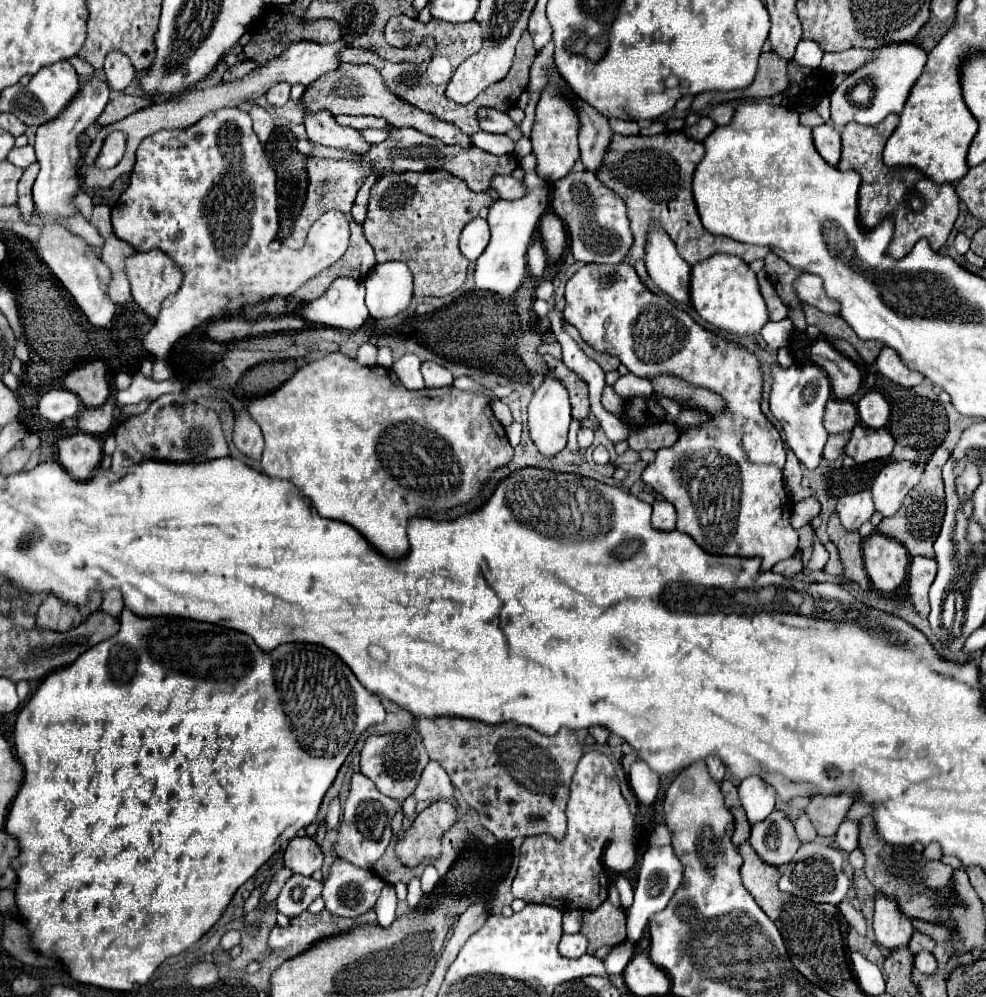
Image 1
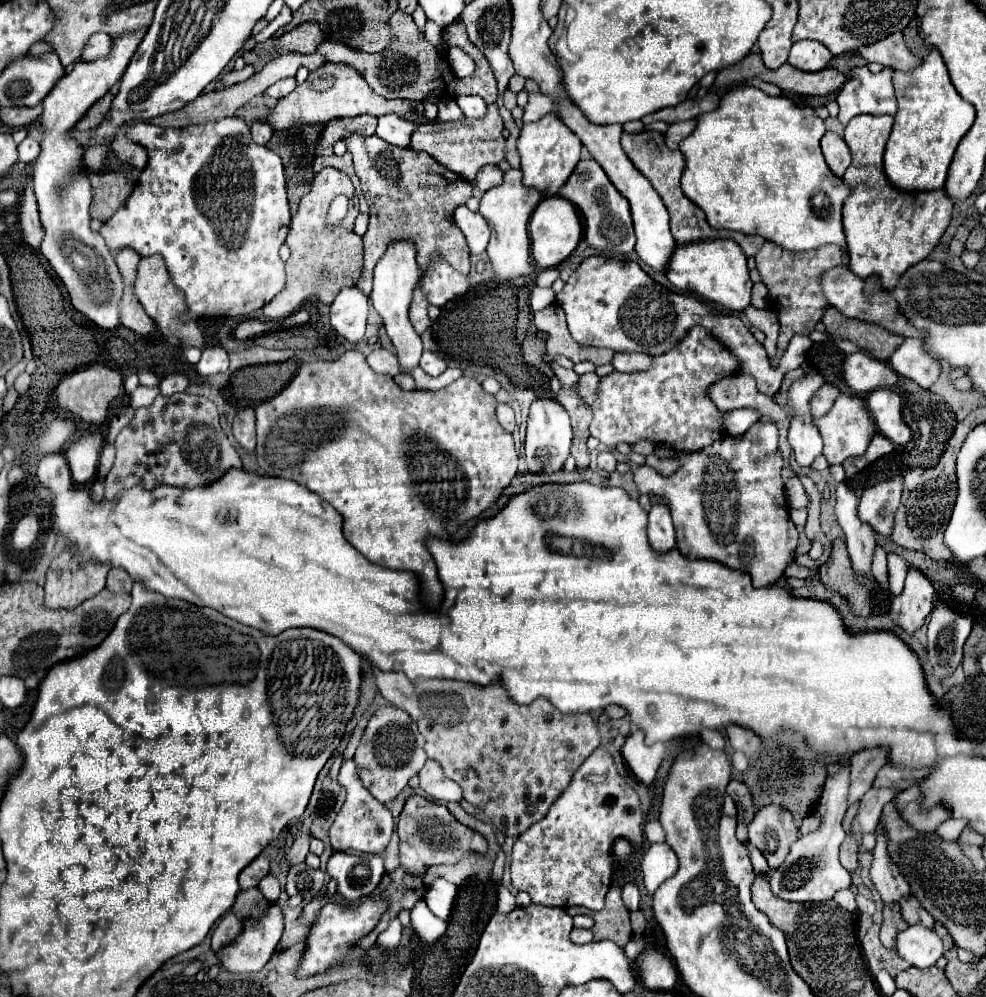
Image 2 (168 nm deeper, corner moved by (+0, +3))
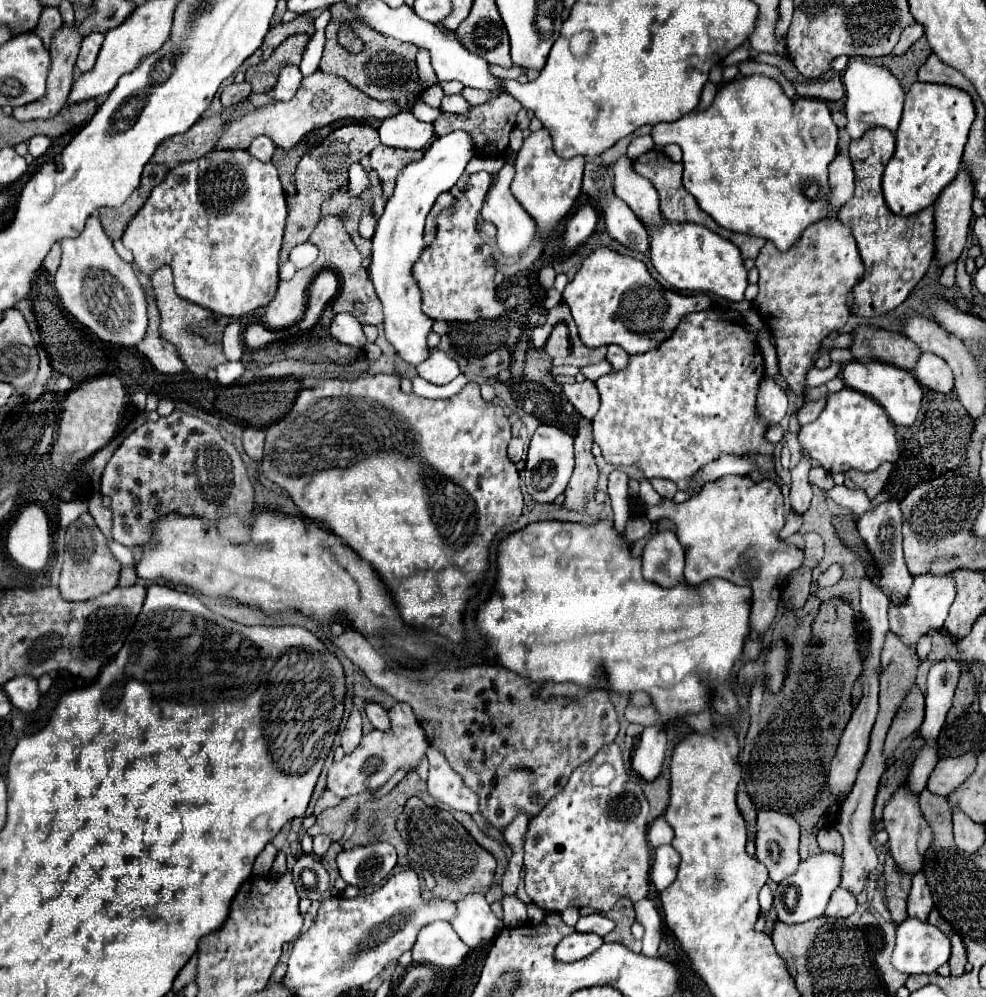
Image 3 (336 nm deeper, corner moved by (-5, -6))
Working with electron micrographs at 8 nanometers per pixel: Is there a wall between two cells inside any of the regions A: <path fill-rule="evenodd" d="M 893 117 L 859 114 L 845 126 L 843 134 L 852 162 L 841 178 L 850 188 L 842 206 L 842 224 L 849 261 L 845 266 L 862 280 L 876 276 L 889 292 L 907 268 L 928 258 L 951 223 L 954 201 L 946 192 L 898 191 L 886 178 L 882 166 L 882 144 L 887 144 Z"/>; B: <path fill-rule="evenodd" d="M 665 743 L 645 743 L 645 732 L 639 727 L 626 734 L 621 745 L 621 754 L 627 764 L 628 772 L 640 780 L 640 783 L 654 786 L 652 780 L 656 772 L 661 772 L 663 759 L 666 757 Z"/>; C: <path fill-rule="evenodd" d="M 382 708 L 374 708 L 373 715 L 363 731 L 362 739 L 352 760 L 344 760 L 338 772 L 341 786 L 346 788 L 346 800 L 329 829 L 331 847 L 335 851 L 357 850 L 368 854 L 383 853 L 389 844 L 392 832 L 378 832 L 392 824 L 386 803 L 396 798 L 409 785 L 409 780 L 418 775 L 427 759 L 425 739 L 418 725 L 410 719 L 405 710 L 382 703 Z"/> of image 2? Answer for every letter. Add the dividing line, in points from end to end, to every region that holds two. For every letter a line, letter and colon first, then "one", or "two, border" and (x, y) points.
A: one
B: one
C: two, border (353, 759), (357, 778), (369, 793), (379, 800)

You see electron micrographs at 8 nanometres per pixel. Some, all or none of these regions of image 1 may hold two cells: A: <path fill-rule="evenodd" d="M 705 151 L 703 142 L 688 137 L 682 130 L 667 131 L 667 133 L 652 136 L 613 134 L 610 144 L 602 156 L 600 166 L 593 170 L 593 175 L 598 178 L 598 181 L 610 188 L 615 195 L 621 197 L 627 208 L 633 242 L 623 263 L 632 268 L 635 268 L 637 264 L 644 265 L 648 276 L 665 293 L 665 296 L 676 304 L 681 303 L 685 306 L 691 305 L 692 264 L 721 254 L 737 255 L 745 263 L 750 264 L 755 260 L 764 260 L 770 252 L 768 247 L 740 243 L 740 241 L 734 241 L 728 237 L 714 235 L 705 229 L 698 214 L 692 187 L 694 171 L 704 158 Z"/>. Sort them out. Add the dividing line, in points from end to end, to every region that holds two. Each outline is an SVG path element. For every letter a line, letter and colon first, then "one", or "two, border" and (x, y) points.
A: two, border (644, 264), (647, 232), (656, 223), (674, 244), (677, 253), (690, 266)

